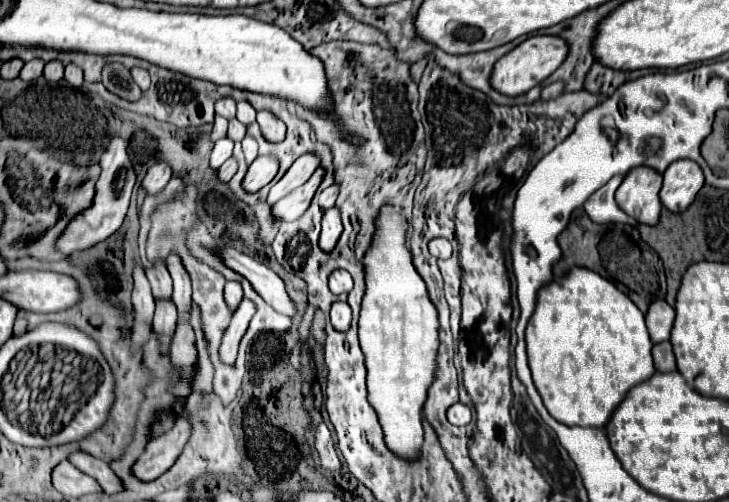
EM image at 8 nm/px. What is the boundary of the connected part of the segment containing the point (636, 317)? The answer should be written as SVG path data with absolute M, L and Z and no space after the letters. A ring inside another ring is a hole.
M572 267L566 277L540 289L534 317L526 327L526 345L534 385L548 413L564 425L606 427L606 421L610 421L622 397L626 397L634 385L656 373L652 341L642 311L608 279L584 267Z

